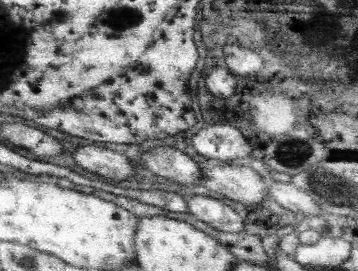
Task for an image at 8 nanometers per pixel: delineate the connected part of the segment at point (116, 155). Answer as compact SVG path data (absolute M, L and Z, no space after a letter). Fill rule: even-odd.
M91 143L76 147L73 159L84 170L99 174L108 181L123 181L135 175L133 163L123 153Z

